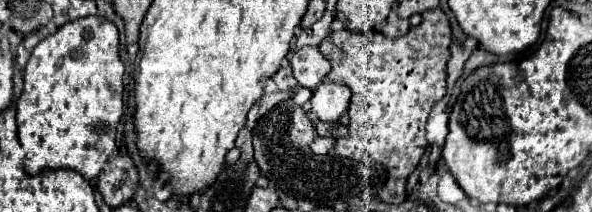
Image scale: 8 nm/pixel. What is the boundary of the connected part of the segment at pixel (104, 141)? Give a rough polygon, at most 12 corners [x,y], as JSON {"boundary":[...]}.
{"boundary":[[118,29],[34,47],[16,103],[28,175],[98,177],[124,111]]}

